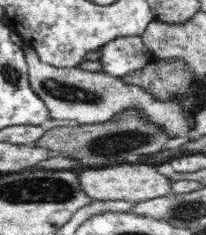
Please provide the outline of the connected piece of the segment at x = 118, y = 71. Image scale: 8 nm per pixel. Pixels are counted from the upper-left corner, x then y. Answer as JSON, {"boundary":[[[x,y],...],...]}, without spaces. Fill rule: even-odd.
{"boundary":[[[118,37],[100,51],[104,72],[119,78],[142,71],[156,58],[141,37]]]}

